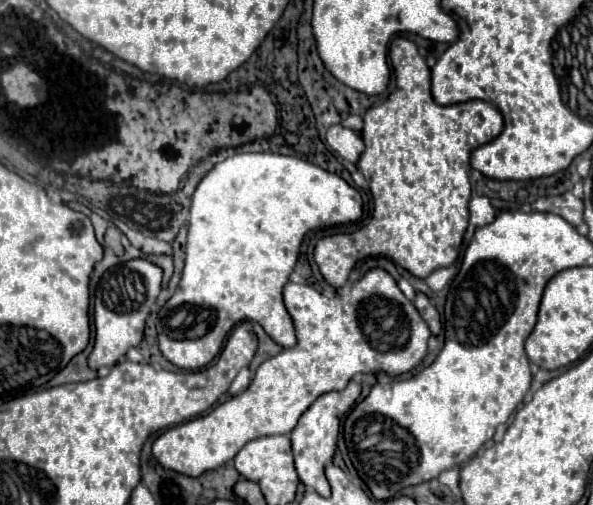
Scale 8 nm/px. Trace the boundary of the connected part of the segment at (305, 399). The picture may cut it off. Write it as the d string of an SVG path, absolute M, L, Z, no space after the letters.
M382 268L370 270L356 282L348 298L326 298L306 284L288 282L284 286L284 304L294 320L298 344L266 360L242 394L206 416L160 434L152 446L152 454L166 470L186 476L202 476L208 470L216 470L232 460L250 440L290 434L300 416L322 392L344 390L356 374L406 374L428 352L430 328L416 306L402 294L396 280Z

